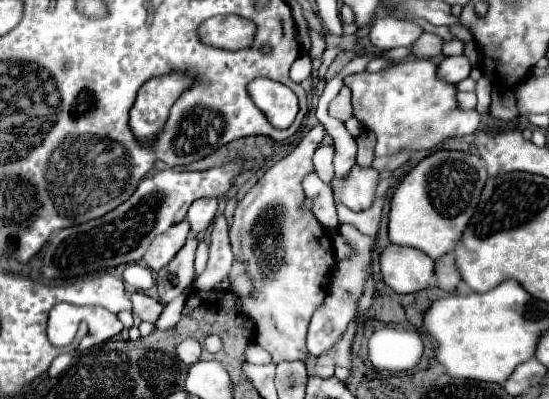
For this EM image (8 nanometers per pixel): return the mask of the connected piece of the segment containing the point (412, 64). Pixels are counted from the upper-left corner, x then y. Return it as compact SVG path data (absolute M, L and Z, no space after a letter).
M423 32L419 36L419 40L411 46L411 54L417 59L399 62L399 64L391 66L389 70L383 70L383 72L377 72L377 74L361 72L361 74L353 74L353 76L345 78L345 86L351 88L351 92L353 92L353 116L357 116L358 120L365 124L367 130L375 132L376 157L395 154L399 150L431 150L441 140L449 138L451 134L473 134L475 132L479 114L475 110L465 112L465 110L457 108L457 98L455 98L457 90L451 84L437 78L437 66L431 60L419 59L439 56L441 48L443 48L441 36Z

